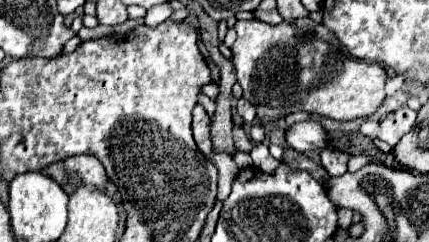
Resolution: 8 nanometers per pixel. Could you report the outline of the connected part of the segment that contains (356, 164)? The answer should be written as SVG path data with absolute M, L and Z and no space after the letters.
M353 155L353 157L349 159L349 171L357 171L357 169L361 169L361 167L367 165L367 163L383 163L383 161L373 159L373 157L367 157L367 155Z

